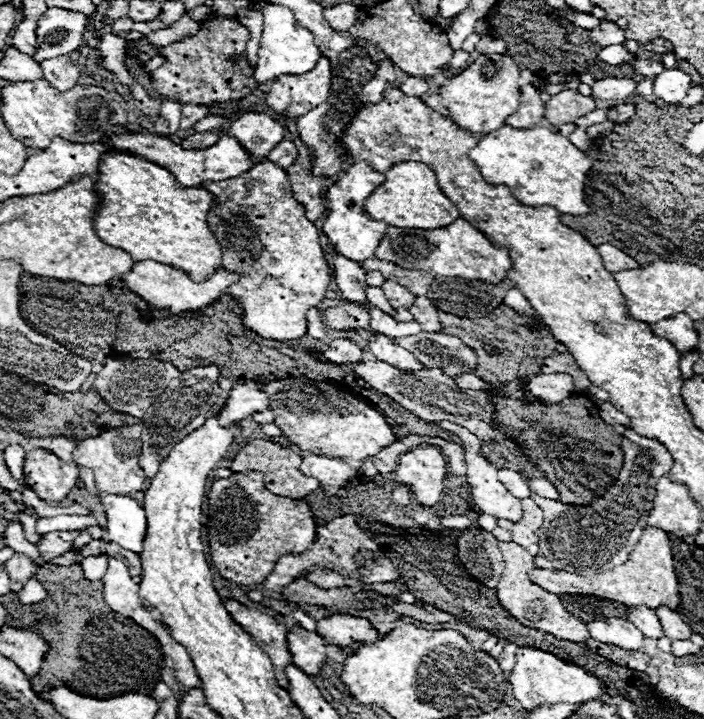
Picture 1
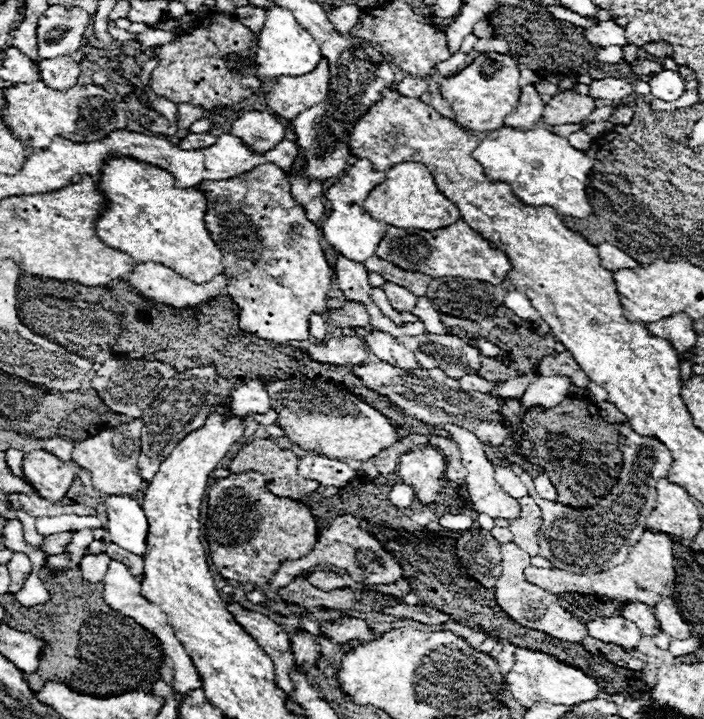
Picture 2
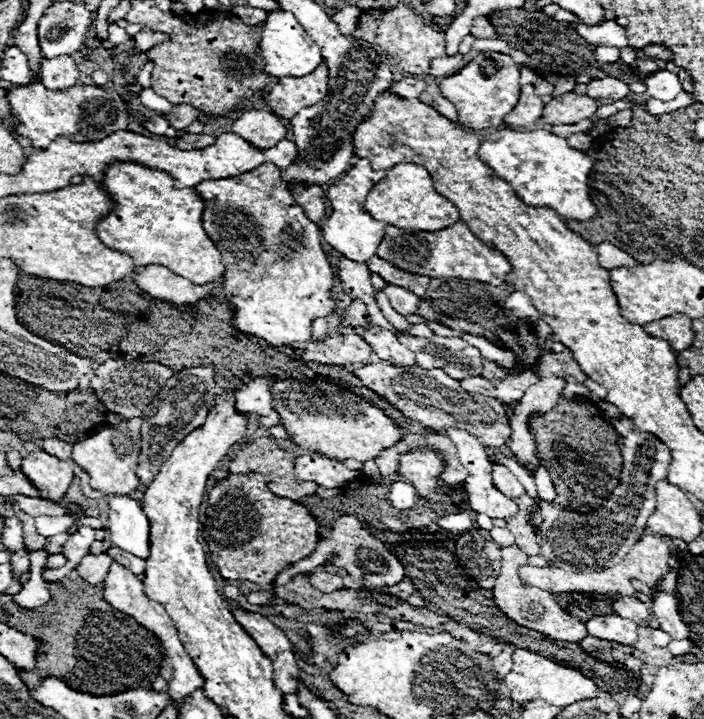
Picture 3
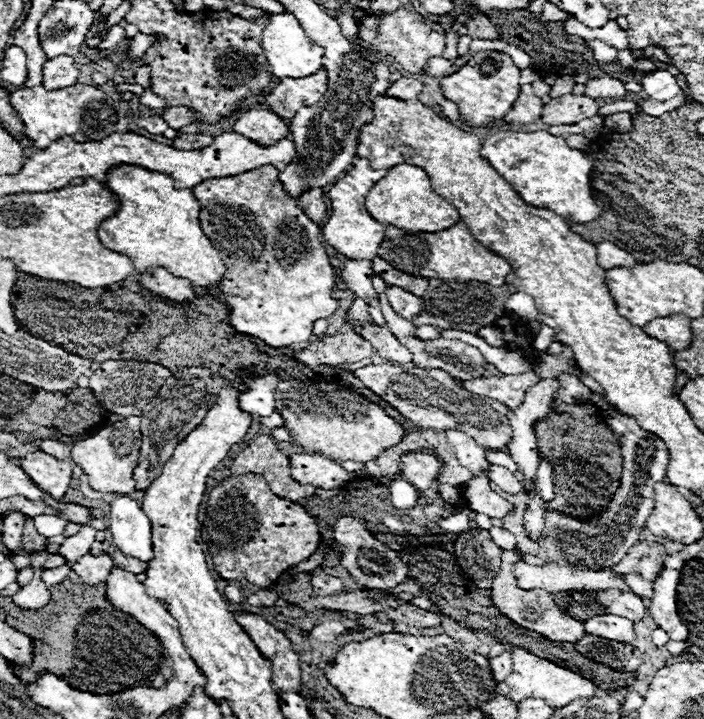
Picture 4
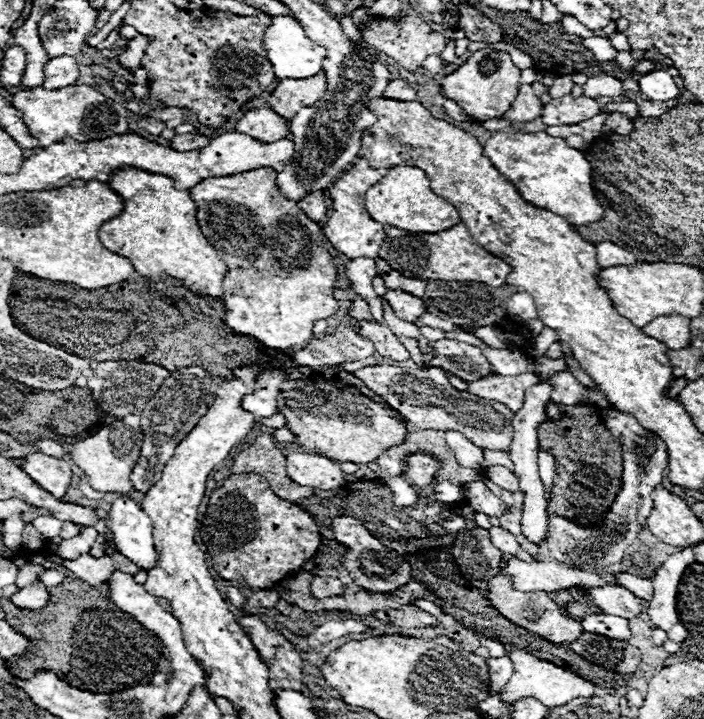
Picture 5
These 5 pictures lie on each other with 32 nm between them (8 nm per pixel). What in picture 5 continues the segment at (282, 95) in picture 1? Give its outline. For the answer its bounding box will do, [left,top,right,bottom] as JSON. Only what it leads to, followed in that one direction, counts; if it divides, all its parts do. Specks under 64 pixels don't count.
[268,72,326,120]

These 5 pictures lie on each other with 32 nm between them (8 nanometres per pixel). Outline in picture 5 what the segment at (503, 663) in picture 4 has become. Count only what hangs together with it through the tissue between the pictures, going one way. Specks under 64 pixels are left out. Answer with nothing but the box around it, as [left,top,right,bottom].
[488,654,512,694]

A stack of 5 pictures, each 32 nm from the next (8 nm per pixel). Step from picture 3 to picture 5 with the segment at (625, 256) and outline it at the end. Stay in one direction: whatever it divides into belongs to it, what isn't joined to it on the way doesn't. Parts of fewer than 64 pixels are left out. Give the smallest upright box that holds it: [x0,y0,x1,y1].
[596,242,636,268]

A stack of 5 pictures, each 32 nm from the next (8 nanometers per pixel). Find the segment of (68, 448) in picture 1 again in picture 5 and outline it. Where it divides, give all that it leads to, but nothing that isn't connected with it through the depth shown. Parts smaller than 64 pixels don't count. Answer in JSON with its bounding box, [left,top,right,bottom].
[34,440,68,458]

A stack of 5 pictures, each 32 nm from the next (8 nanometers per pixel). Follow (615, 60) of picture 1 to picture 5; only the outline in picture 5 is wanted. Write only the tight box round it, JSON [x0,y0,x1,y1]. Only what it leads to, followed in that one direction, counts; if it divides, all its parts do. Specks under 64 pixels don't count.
[578,36,616,62]

